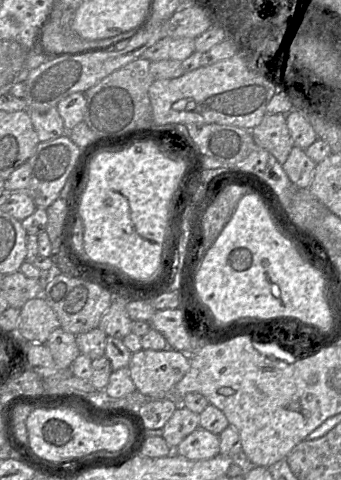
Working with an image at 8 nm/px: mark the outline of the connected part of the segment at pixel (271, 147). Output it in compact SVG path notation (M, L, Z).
M265 114L261 123L251 131L257 146L269 151L283 165L292 150L285 114Z

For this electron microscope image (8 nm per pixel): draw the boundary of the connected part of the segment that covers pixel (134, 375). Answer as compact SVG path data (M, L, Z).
M171 348L163 350L141 349L132 353L128 365L131 379L139 393L149 398L166 398L174 386L190 369L190 356Z

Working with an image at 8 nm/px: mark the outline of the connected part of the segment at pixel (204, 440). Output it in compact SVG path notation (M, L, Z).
M198 427L173 450L189 460L207 460L220 454L219 435Z

